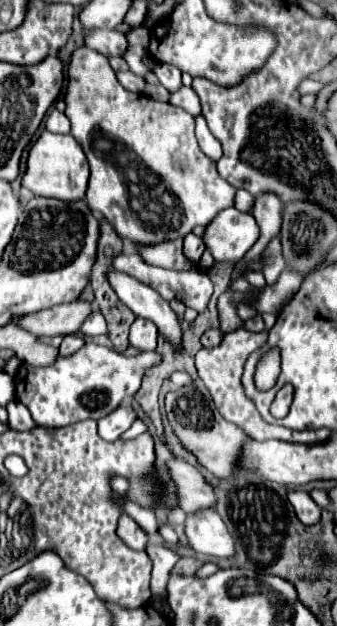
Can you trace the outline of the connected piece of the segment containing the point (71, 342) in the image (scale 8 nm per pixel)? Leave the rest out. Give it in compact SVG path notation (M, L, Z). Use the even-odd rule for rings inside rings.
M66 335L62 345L60 345L60 355L62 357L70 357L72 353L76 353L80 347L84 345L84 339L80 335Z

